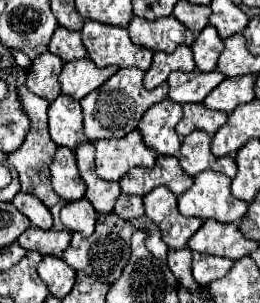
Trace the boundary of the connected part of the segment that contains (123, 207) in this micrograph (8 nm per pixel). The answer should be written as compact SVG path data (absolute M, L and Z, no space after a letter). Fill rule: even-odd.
M120 194L116 206L114 206L114 214L120 216L122 220L134 220L144 216L144 202L142 196L134 196L134 194Z

